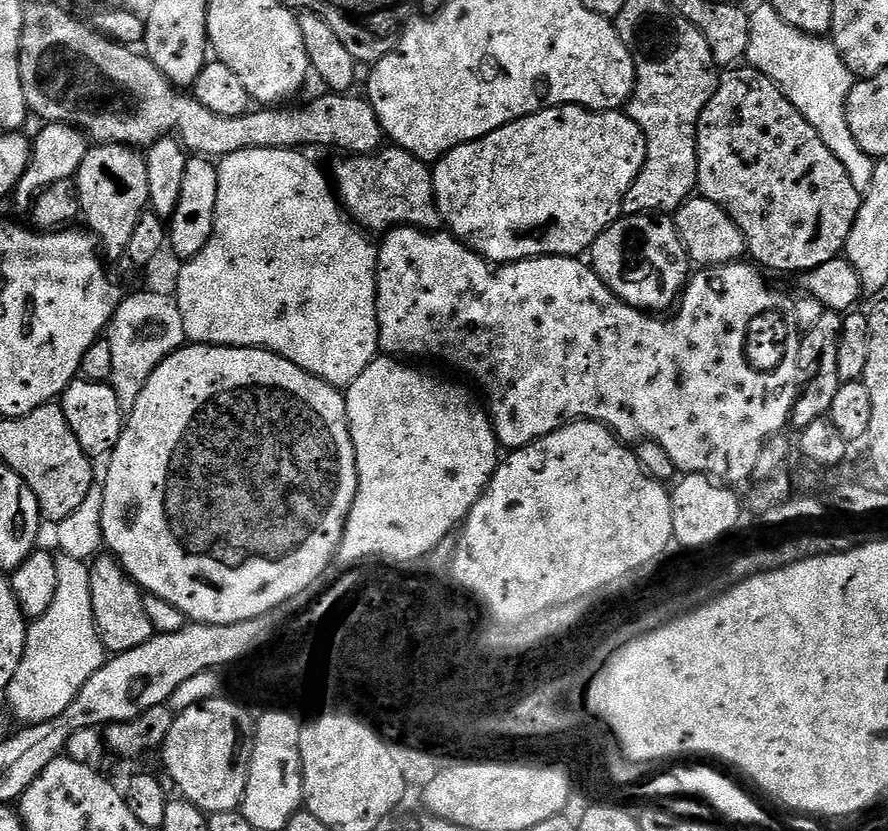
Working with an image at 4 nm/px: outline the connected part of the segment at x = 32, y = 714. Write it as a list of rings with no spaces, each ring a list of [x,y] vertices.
[[[63,554],[56,556],[58,566],[58,590],[54,594],[54,602],[50,602],[50,610],[28,625],[26,650],[22,654],[22,662],[18,662],[18,670],[14,678],[10,678],[10,686],[6,693],[6,707],[21,725],[50,722],[50,718],[58,718],[74,698],[78,698],[78,690],[86,686],[86,682],[104,664],[106,649],[100,641],[100,631],[94,622],[94,606],[90,598],[89,565],[78,558],[70,558]]]

